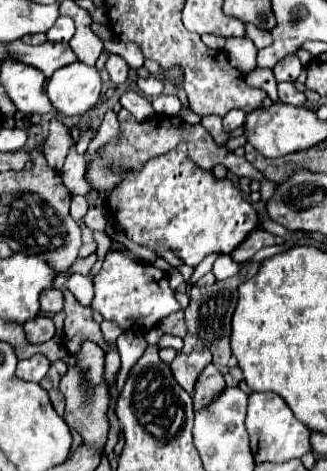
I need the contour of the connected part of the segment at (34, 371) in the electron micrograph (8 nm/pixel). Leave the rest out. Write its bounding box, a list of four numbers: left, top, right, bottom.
[16,354,50,382]

